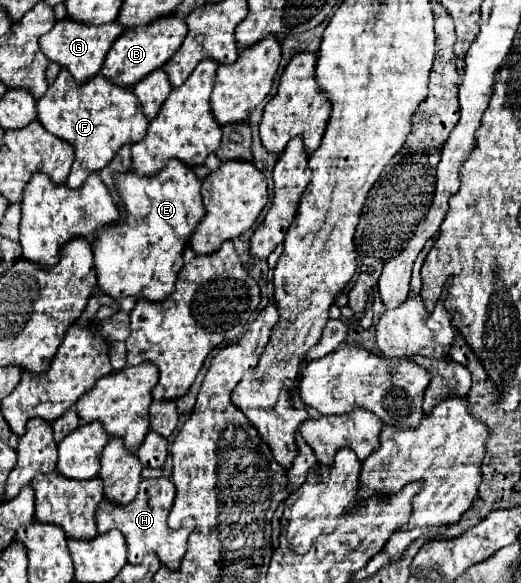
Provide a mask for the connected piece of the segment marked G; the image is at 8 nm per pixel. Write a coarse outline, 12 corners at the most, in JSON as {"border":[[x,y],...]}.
{"border":[[56,21],[40,39],[50,61],[82,83],[100,71],[118,21]]}

